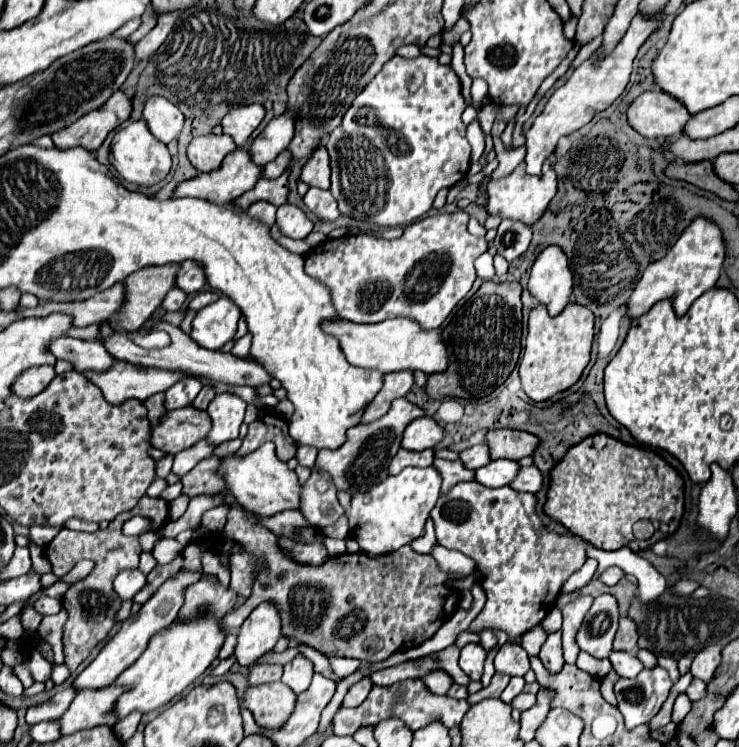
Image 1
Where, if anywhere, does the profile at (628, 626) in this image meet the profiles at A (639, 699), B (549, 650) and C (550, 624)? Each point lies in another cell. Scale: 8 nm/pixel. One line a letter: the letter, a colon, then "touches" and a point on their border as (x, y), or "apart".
A: apart
B: apart
C: apart

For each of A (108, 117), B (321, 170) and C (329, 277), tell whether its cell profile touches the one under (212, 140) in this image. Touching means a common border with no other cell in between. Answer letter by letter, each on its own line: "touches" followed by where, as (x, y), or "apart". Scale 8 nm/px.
A: apart
B: apart
C: apart

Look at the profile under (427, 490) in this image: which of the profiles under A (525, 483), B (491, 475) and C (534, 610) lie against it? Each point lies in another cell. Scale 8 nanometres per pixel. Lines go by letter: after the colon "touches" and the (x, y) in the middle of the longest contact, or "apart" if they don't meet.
A: apart
B: apart
C: touches (434, 505)

